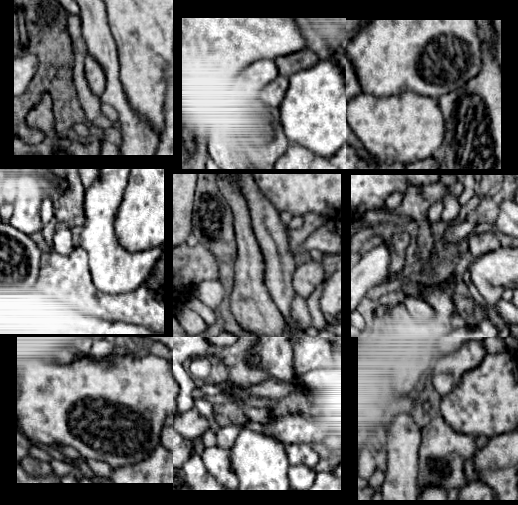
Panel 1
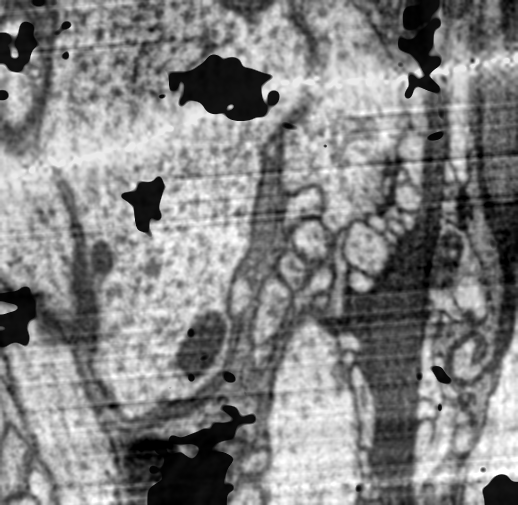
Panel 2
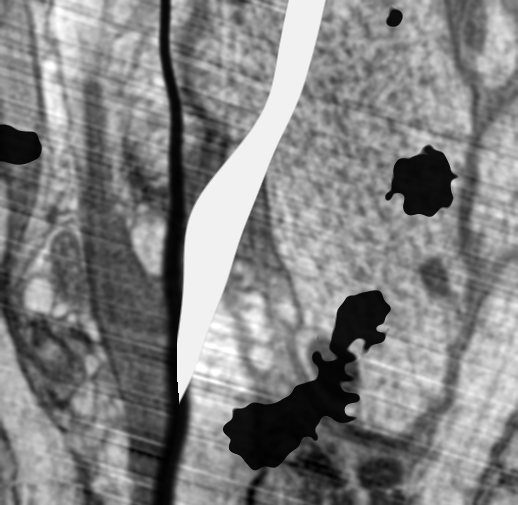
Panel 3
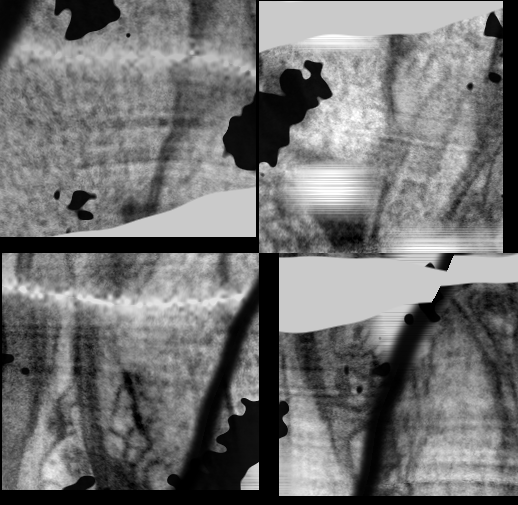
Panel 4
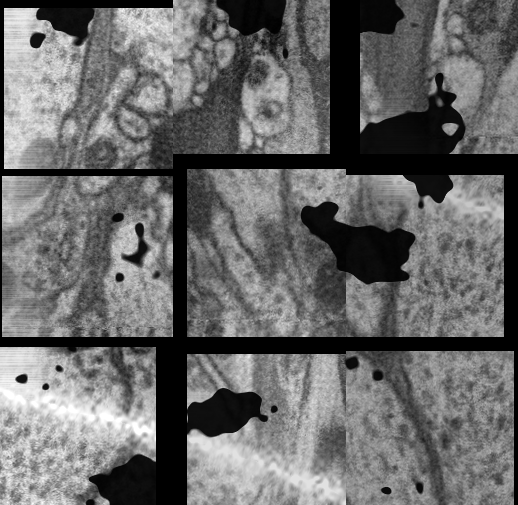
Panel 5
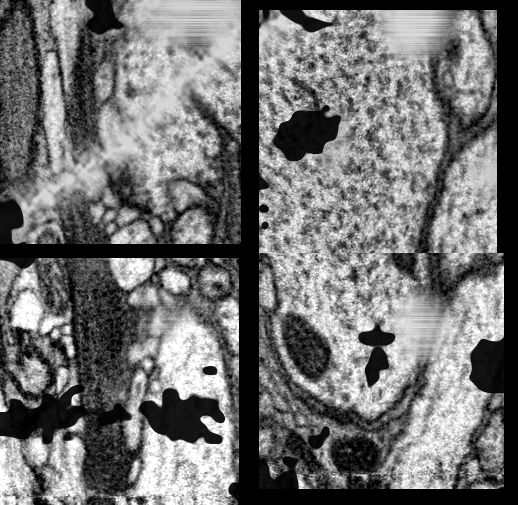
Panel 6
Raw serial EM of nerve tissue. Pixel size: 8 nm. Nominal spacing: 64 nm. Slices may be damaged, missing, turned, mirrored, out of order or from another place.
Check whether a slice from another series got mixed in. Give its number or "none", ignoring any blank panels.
1

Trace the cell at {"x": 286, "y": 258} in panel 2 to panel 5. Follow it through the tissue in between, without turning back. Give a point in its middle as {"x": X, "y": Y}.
{"x": 134, "y": 125}

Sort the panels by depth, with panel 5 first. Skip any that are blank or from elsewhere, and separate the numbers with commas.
5, 4, 2, 6, 3

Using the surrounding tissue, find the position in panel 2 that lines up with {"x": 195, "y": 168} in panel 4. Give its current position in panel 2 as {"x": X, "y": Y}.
{"x": 39, "y": 214}

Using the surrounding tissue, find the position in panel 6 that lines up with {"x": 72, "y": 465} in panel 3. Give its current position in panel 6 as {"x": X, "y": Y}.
{"x": 27, "y": 477}

